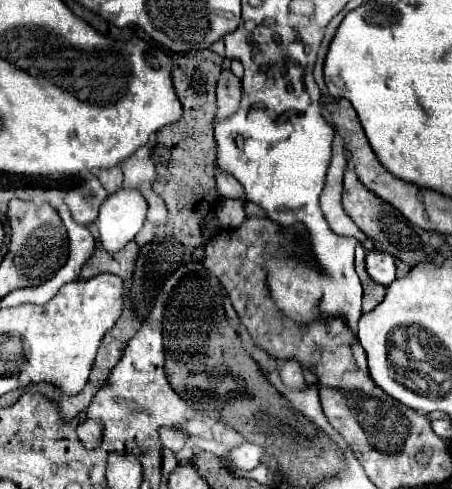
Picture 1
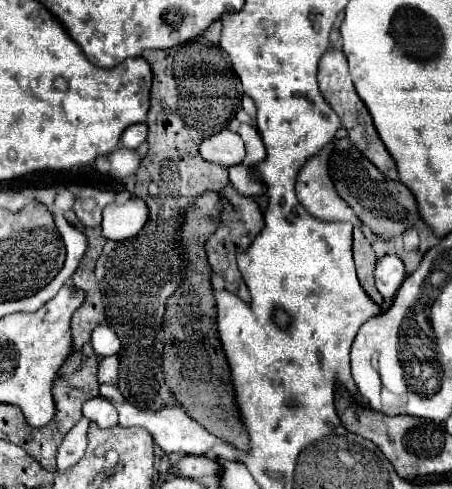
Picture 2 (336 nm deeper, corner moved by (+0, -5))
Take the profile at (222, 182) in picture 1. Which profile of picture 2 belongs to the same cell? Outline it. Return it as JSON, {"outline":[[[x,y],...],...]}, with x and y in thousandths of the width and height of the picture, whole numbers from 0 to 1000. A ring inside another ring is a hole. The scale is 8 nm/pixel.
{"outline":[[[493,264],[480,276],[454,284],[440,297],[440,313],[454,329],[467,329],[467,333],[480,333],[493,342],[515,342],[515,337],[538,333],[542,292],[524,272]]]}

